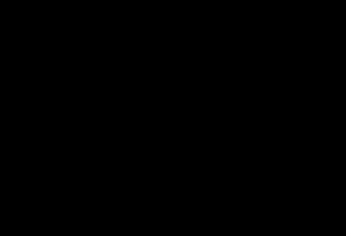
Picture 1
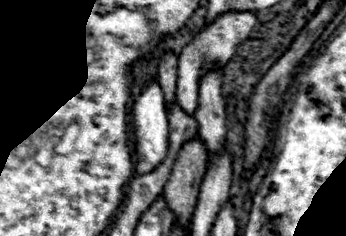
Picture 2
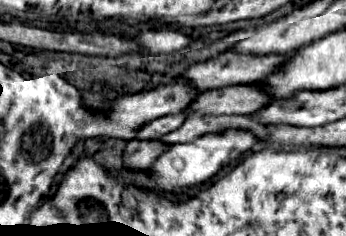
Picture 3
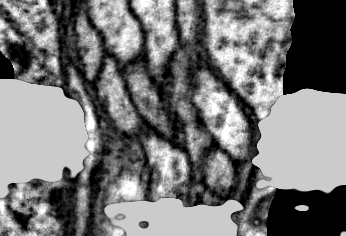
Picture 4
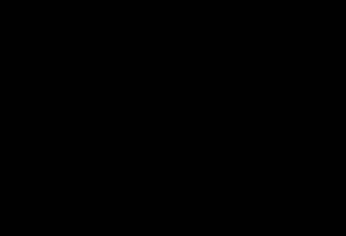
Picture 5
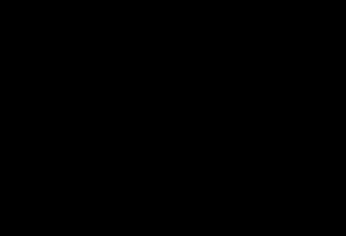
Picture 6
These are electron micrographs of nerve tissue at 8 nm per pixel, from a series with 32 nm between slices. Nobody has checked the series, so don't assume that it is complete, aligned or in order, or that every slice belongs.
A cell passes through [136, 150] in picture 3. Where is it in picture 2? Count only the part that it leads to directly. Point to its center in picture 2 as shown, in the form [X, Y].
[166, 76]

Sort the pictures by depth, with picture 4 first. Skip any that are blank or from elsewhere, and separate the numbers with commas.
4, 3, 2

